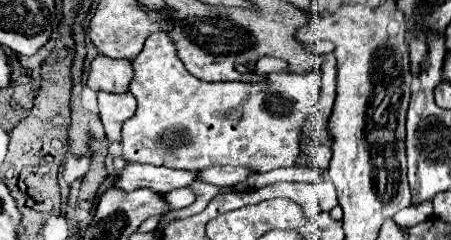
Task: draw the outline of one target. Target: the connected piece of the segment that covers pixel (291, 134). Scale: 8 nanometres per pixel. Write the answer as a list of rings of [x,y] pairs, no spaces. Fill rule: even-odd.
[[[156,32],[152,36],[148,36],[144,50],[140,52],[140,56],[132,62],[134,72],[136,72],[136,80],[132,80],[132,94],[138,100],[138,110],[136,114],[124,124],[122,128],[122,152],[124,158],[128,162],[140,162],[140,164],[154,164],[154,166],[166,166],[166,168],[182,168],[182,170],[202,170],[214,164],[230,164],[230,166],[244,166],[248,164],[250,168],[260,168],[260,172],[268,172],[268,170],[276,170],[282,166],[294,166],[296,158],[300,154],[300,128],[304,126],[306,120],[306,112],[308,112],[308,92],[302,92],[296,82],[292,80],[266,80],[260,84],[246,84],[246,82],[202,82],[200,78],[188,74],[184,62],[180,64],[180,58],[176,54],[176,46],[172,44],[172,38],[164,32]]]

